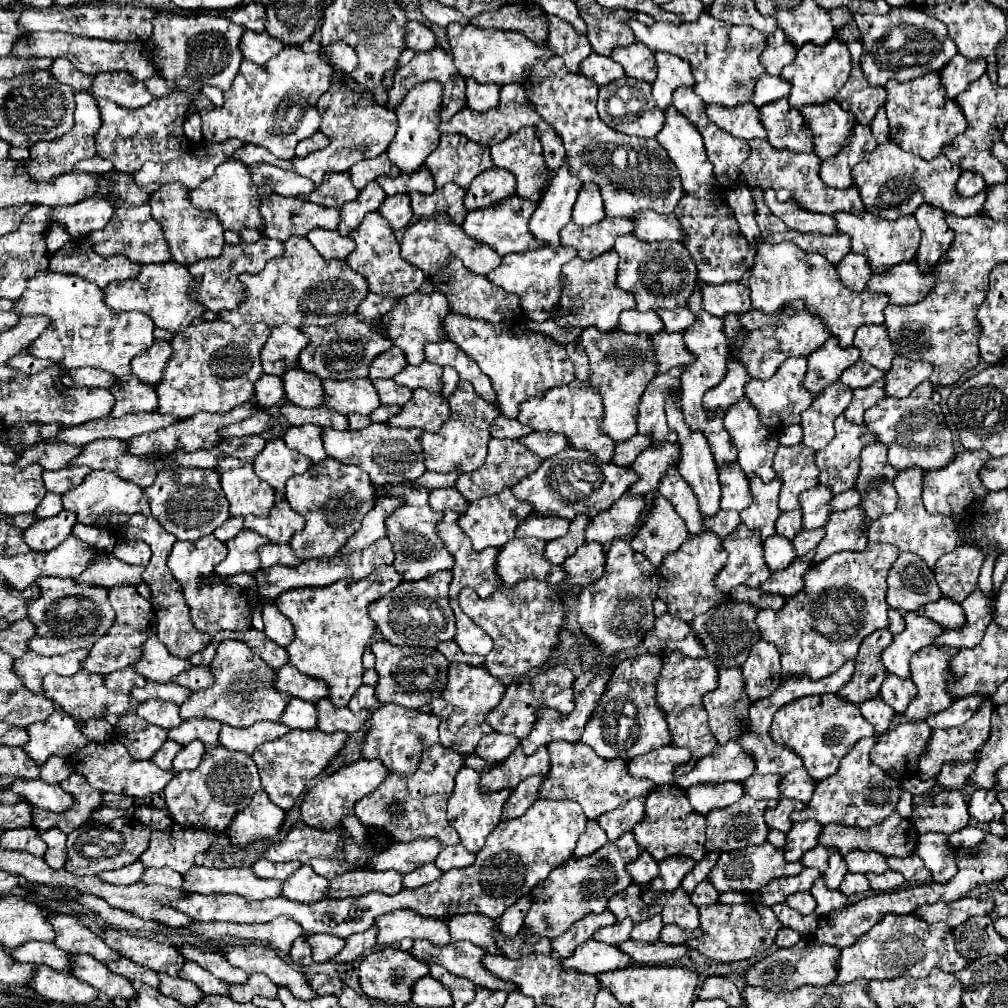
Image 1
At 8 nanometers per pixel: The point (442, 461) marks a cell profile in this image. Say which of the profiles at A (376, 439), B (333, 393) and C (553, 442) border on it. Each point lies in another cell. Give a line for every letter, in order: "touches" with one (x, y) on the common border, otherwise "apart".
A: touches (423, 450)
B: apart
C: apart

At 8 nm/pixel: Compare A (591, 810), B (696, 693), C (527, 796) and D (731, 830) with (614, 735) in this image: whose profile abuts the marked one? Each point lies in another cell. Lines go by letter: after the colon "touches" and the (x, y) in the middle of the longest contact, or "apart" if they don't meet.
A: touches (600, 755)
B: touches (659, 704)
C: apart
D: apart

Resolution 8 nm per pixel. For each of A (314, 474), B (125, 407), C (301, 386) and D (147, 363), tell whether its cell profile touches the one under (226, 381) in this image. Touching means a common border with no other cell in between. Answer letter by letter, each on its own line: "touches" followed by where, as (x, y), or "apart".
A: apart
B: touches (157, 398)
C: apart
D: touches (166, 363)

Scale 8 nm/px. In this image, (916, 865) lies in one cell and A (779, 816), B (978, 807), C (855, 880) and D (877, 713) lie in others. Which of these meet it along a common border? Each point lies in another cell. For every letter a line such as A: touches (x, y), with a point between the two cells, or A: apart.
A: apart
B: apart
C: apart
D: apart

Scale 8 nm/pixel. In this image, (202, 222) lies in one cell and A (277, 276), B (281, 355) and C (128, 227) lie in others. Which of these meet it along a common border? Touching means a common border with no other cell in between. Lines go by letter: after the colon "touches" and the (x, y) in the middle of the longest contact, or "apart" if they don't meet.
A: apart
B: apart
C: touches (162, 230)

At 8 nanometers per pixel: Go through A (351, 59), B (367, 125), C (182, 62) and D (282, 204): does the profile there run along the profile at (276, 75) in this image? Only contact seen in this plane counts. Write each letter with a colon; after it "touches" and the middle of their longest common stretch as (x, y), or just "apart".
A: touches (328, 62)
B: touches (319, 98)
C: touches (234, 77)
D: apart

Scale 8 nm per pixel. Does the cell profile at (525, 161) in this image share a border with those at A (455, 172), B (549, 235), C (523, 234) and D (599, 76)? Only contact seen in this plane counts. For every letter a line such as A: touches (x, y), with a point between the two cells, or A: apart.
A: touches (491, 157)
B: touches (543, 192)
C: touches (526, 198)
D: apart

